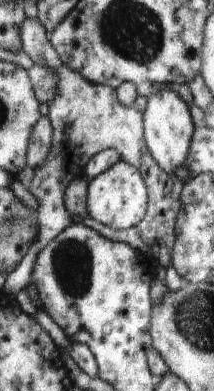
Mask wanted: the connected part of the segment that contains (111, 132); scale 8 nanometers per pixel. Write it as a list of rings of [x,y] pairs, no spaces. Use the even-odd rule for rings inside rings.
[[[26,18],[22,23],[21,43],[24,52],[30,56],[32,62],[54,71],[58,86],[55,88],[53,100],[48,103],[47,117],[51,120],[53,128],[51,147],[44,162],[33,170],[32,182],[28,188],[38,200],[35,218],[39,231],[36,241],[32,244],[36,252],[30,252],[28,268],[18,268],[18,274],[30,274],[37,252],[75,221],[73,214],[66,210],[63,198],[71,180],[83,176],[83,168],[90,158],[101,150],[114,148],[121,154],[120,158],[128,164],[138,169],[141,163],[143,114],[133,107],[123,107],[117,99],[116,91],[110,86],[91,83],[79,72],[68,68],[50,44],[47,33],[38,18]]]

